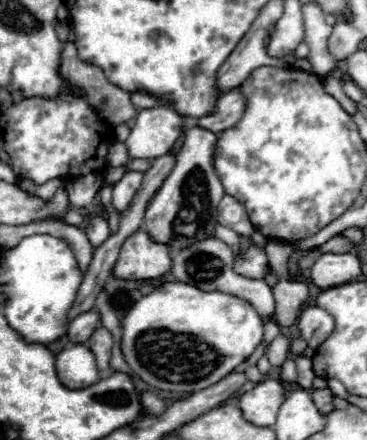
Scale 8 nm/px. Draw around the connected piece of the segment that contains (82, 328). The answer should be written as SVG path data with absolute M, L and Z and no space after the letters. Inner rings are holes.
M88 311L88 313L78 315L76 319L70 321L68 339L72 343L86 343L90 339L90 335L94 333L94 329L98 327L98 323L100 323L100 315L96 311Z

